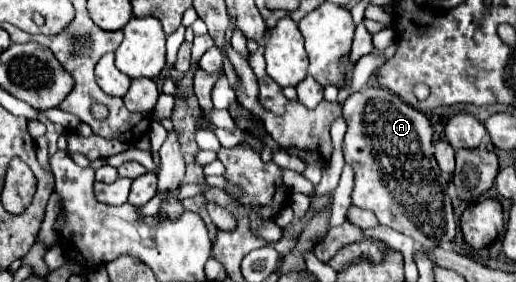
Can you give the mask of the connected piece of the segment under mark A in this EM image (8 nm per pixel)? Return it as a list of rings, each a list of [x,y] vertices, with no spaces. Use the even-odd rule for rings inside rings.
[[[364,88],[352,94],[344,102],[344,120],[348,124],[344,136],[344,160],[354,168],[354,190],[350,194],[352,204],[364,210],[372,210],[380,224],[414,238],[418,246],[434,248],[444,240],[452,240],[456,234],[456,222],[452,204],[446,196],[448,182],[442,178],[442,172],[432,154],[430,120],[384,88]]]

